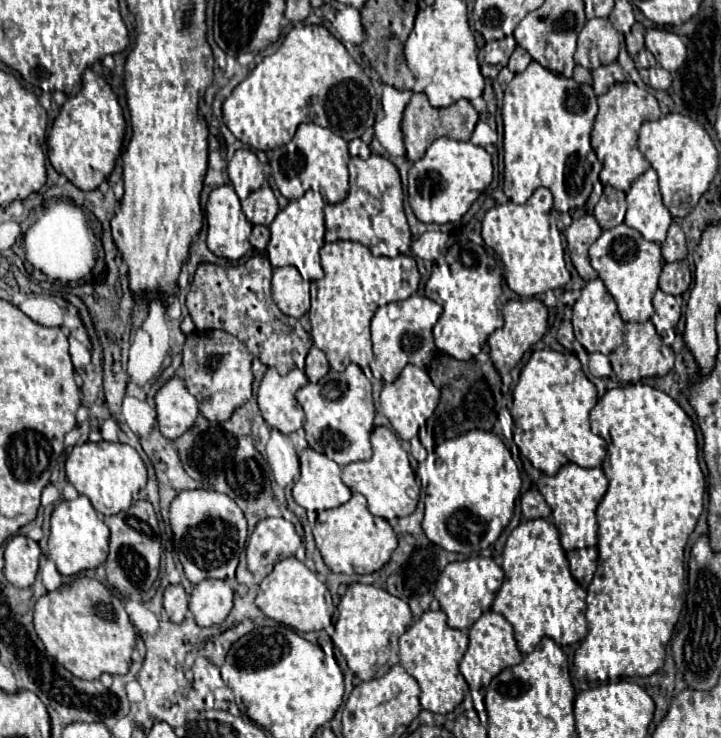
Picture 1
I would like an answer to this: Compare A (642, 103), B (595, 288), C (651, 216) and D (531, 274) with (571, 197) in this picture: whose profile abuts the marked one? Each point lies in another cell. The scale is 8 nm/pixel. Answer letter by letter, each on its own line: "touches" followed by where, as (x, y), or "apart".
A: touches (590, 135)
B: apart
C: apart
D: touches (533, 193)

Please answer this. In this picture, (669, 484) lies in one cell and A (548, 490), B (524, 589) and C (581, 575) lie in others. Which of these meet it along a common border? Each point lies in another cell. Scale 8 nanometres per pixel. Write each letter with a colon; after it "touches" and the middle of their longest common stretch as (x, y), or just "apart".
A: touches (599, 503)
B: touches (585, 619)
C: touches (596, 568)

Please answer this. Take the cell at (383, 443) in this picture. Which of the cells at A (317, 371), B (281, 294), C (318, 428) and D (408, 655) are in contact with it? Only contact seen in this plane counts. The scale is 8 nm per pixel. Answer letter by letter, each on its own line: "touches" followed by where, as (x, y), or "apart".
A: apart
B: apart
C: touches (371, 450)
D: apart

